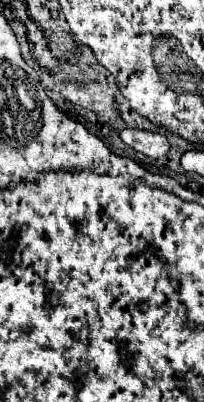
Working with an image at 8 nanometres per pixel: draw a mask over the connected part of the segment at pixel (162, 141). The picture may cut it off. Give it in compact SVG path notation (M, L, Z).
M123 129L121 139L125 145L129 145L131 149L135 149L135 151L151 157L151 159L159 159L169 151L169 141L161 133L149 133L149 131L139 131L139 129Z

